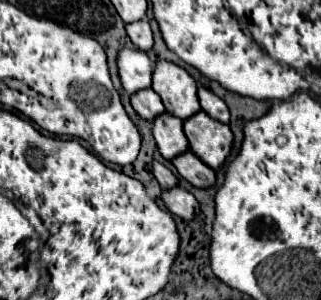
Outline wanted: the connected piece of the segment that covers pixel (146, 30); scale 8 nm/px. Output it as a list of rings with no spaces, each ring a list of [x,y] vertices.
[[[139,20],[139,22],[129,24],[129,26],[127,26],[127,34],[129,34],[131,42],[133,42],[139,50],[147,52],[147,50],[153,48],[153,32],[151,32],[147,20]]]

